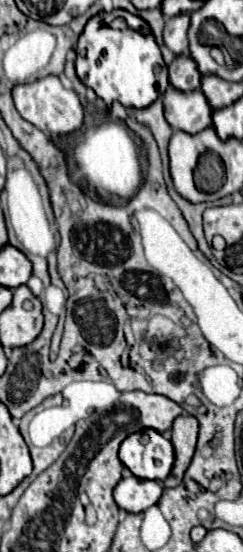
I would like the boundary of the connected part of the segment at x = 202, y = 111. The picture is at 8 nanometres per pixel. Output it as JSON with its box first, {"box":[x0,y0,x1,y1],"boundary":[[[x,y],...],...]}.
{"box":[164,85,212,133],"boundary":[[[170,85],[164,91],[164,115],[172,129],[182,129],[186,133],[198,133],[212,123],[212,107],[200,89],[180,93]]]}

